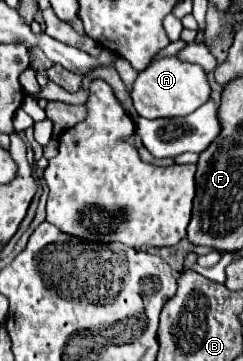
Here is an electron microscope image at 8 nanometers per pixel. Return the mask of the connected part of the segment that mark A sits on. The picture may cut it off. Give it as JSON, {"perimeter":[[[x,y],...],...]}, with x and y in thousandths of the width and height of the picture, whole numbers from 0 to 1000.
{"perimeter":[[[687,155],[638,166],[564,211],[539,271],[564,316],[588,327],[720,327],[770,321],[844,288],[868,271],[868,238],[827,183],[745,172],[728,155]]]}

